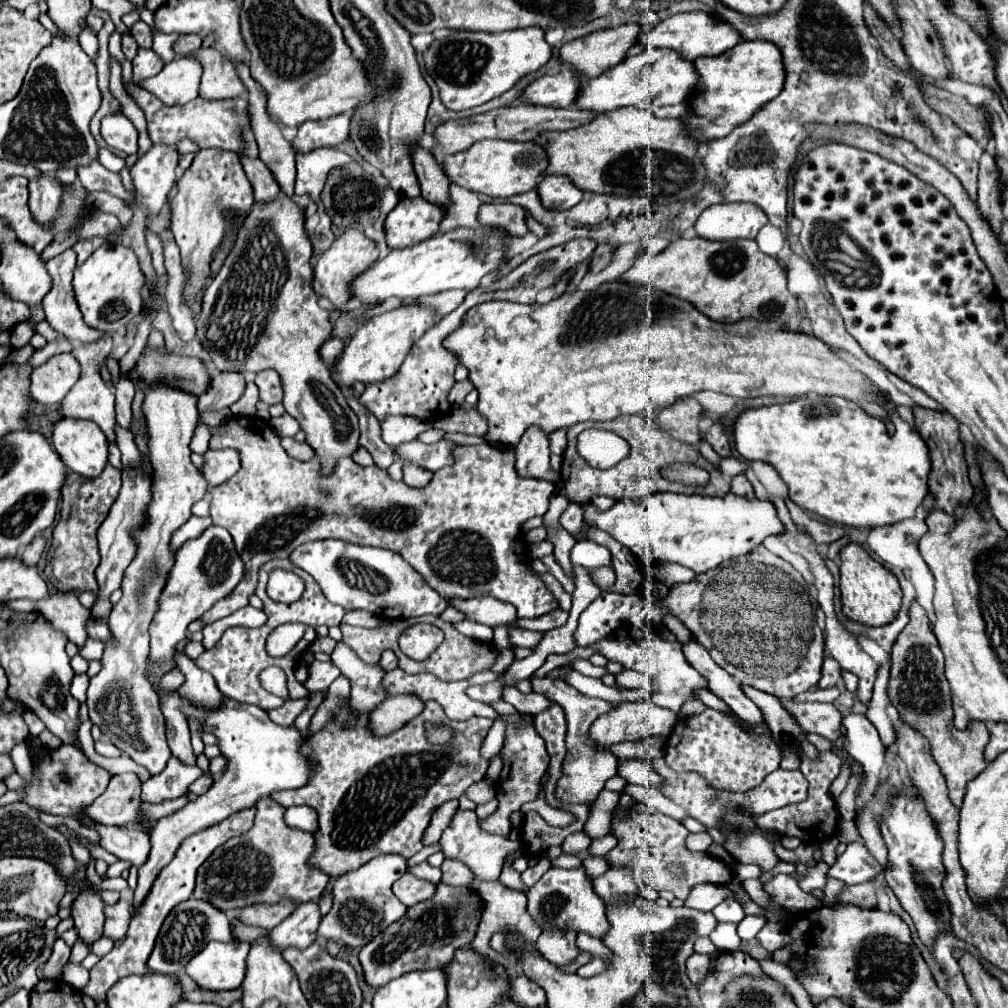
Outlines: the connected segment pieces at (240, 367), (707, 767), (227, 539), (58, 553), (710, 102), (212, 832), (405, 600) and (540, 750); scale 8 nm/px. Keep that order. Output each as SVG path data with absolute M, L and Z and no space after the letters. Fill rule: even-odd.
M279 194L275 202L253 204L253 210L245 216L239 228L235 246L225 258L221 270L205 290L203 310L197 320L197 338L213 358L219 370L229 372L261 372L267 368L277 370L283 386L283 406L305 432L305 442L313 448L321 464L321 474L327 476L337 466L339 458L351 456L359 448L359 424L355 412L345 402L343 394L335 386L325 362L319 358L319 346L331 334L329 310L317 304L319 296L311 288L311 242L305 232L305 210L293 202L293 198Z
M711 708L703 714L679 720L665 740L665 760L673 770L695 770L705 776L713 788L729 792L747 792L755 788L755 784L761 784L769 772L779 768L781 756L781 746L773 740L767 722L763 722L763 726L749 726L749 722L743 722L741 718L731 718L729 714Z
M211 526L199 538L187 540L177 556L175 566L169 574L167 586L161 594L159 612L151 624L151 654L149 654L149 682L153 688L161 682L161 678L175 668L175 652L177 644L187 638L187 626L201 618L215 602L231 594L231 590L243 578L243 560L239 558L231 534L227 534L221 526Z
M111 464L103 470L97 478L81 478L79 474L69 474L63 486L63 502L59 512L59 522L53 530L53 560L47 564L45 574L47 578L61 590L93 590L97 594L95 582L95 568L99 562L97 552L97 528L107 518L109 508L113 506L121 486L121 472L115 470Z
M745 40L719 56L697 58L695 68L699 72L701 92L693 98L691 114L685 118L685 122L699 144L705 144L711 138L727 136L735 126L747 122L755 110L783 90L785 82L783 54L769 40Z
M245 808L245 810L239 810L239 812L231 814L229 818L225 818L223 822L219 822L215 826L209 826L205 830L199 830L197 834L191 834L189 838L185 838L181 842L181 846L175 852L175 858L161 870L161 874L157 876L151 892L147 894L147 898L143 902L143 906L131 918L131 924L129 924L129 930L125 934L125 938L115 942L113 950L105 958L101 958L99 964L95 964L91 968L91 978L89 978L87 986L83 988L83 994L87 994L95 1002L105 1002L107 990L115 982L119 982L119 978L125 978L125 976L131 976L131 974L147 974L147 958L149 958L149 954L153 950L153 944L155 944L155 938L159 934L159 928L161 928L165 916L177 904L181 904L183 900L189 900L189 896L191 896L191 892L195 888L197 868L209 858L209 854L217 846L225 844L233 836L245 834L253 826L253 818L255 818L255 808Z
M315 540L295 548L289 558L317 580L329 602L339 604L345 610L369 610L375 616L399 620L423 614L439 616L449 606L431 586L427 586L413 566L385 548L359 546L343 540Z
M511 714L511 716L501 716L505 722L505 740L503 740L503 748L501 748L501 760L503 760L503 770L499 774L499 782L497 782L497 800L499 800L499 808L493 816L489 816L487 820L481 822L481 828L485 828L489 834L499 834L499 836L509 836L511 832L511 814L517 812L525 802L531 802L537 798L539 794L539 784L541 778L547 770L549 764L549 754L545 750L545 742L543 738L537 734L535 726L533 726L533 716L525 716L525 714ZM527 720L527 724L523 726L521 722Z

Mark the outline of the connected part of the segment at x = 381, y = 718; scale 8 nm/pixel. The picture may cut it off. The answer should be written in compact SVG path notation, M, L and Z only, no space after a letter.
M415 694L389 696L383 704L377 706L377 712L371 714L373 716L371 728L379 736L385 736L385 734L401 728L405 722L409 722L417 714L421 714L423 708L425 708L425 702Z

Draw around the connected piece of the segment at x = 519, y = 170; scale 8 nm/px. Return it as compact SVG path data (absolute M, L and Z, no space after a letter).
M483 140L471 146L471 150L451 154L443 160L445 174L451 182L491 198L509 198L533 190L541 174L545 174L547 166L547 152L539 144L517 140Z

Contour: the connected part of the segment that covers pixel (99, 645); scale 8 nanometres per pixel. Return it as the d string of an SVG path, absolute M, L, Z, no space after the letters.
M87 638L85 646L79 650L79 654L81 654L87 662L91 662L91 660L101 660L101 656L103 656L103 642L93 640L93 638Z

